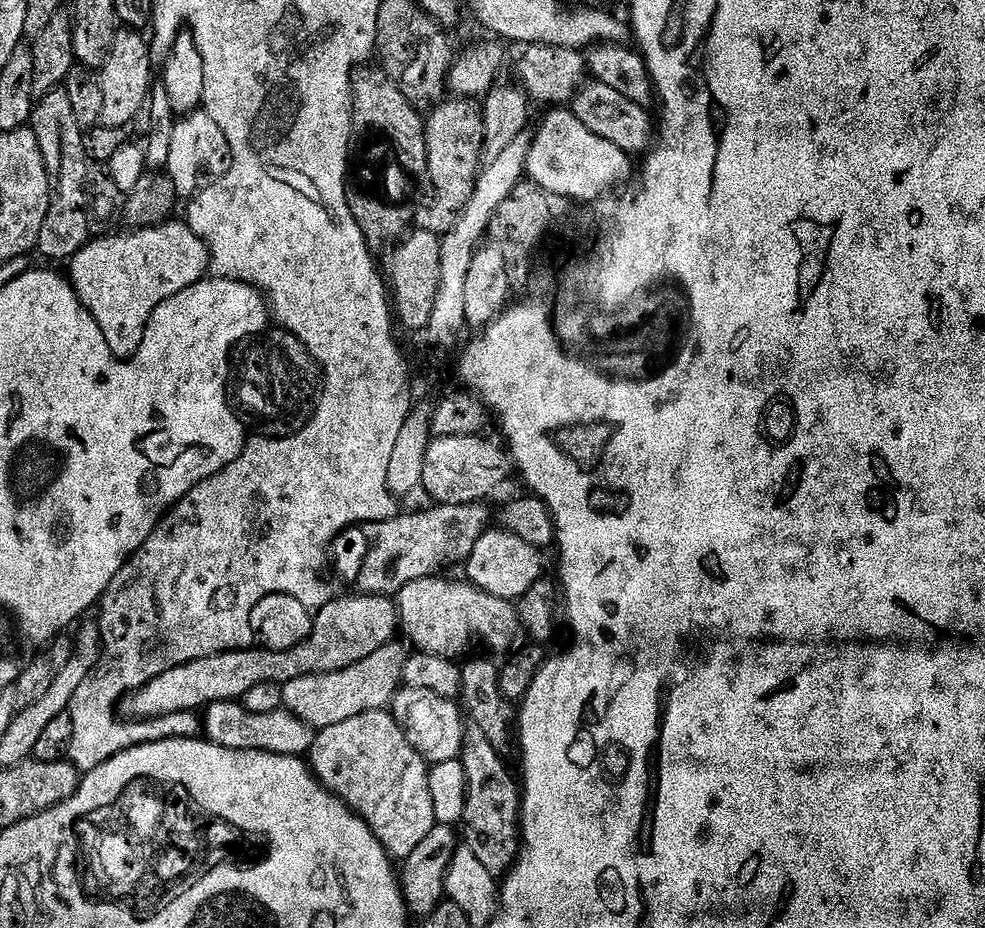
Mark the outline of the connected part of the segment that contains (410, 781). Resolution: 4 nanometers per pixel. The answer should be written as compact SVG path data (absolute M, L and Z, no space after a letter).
M391 711L358 714L354 718L346 718L346 722L338 722L338 726L319 729L311 752L314 754L314 762L310 767L318 768L318 774L322 774L320 780L328 782L328 791L333 792L343 804L347 804L372 827L372 833L378 838L378 842L382 842L389 857L403 862L417 849L417 845L421 845L422 838L437 824L434 798L430 798L428 782L430 765L420 757L418 750L414 750L414 746L410 746L406 734Z

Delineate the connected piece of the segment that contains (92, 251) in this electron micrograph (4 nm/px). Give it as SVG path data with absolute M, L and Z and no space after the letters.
M165 222L150 228L128 230L125 236L108 236L105 240L89 239L81 252L77 252L67 265L67 279L71 290L81 309L92 316L98 326L103 343L113 357L131 358L138 350L144 337L149 318L162 302L166 302L174 294L194 286L205 279L210 272L208 248L188 229L187 223L172 224Z

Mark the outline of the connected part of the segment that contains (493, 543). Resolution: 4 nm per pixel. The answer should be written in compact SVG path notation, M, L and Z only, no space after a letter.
M489 530L474 542L474 550L466 561L467 579L474 587L494 598L516 602L542 577L540 556L541 549L530 546L530 542L522 542L522 538L513 532Z

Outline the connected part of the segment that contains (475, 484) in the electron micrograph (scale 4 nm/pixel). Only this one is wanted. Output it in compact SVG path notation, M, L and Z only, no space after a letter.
M483 435L463 436L462 438L436 438L431 441L425 454L425 466L422 467L422 488L433 496L436 504L475 504L483 501L510 472L510 456L503 447L495 448Z

